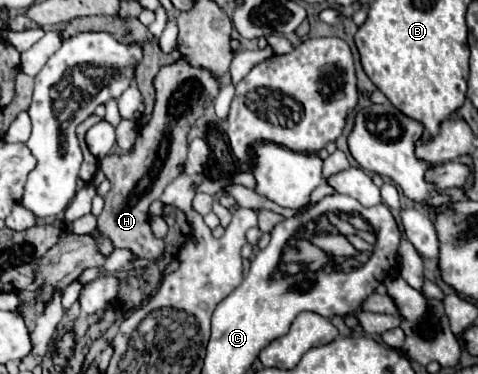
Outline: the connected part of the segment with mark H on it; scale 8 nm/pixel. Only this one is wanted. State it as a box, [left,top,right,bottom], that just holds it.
[97,58,219,262]

